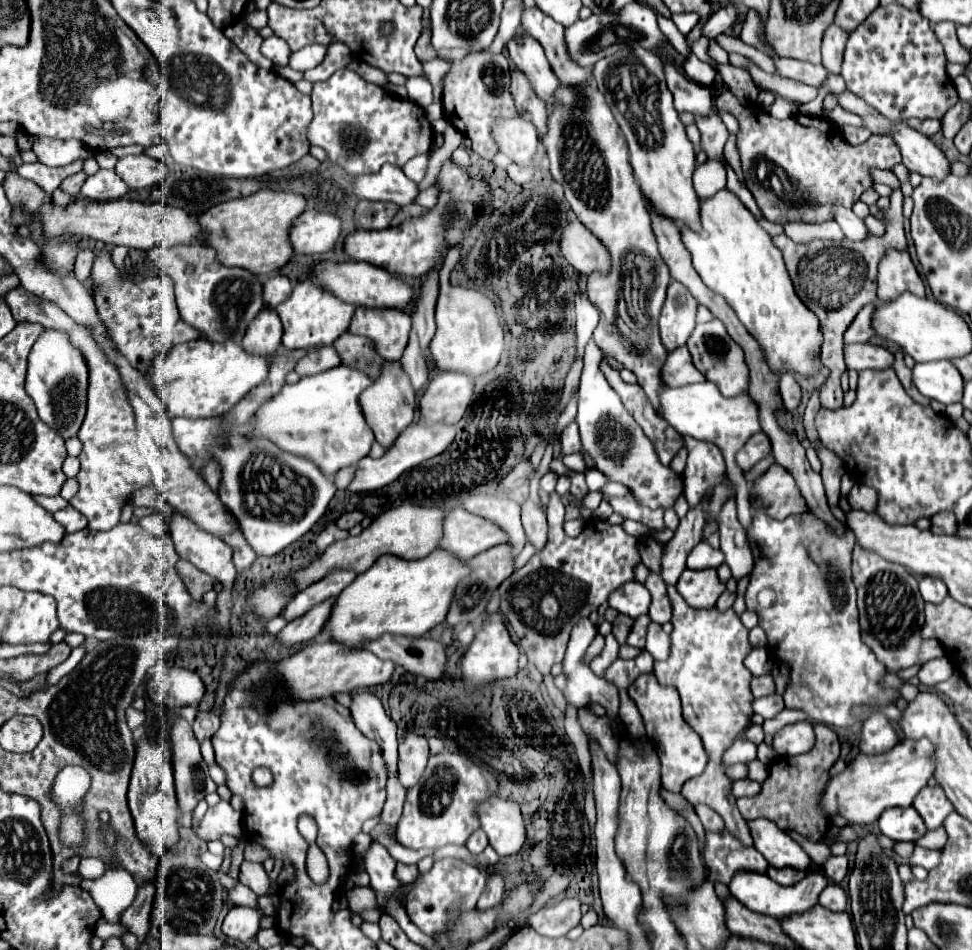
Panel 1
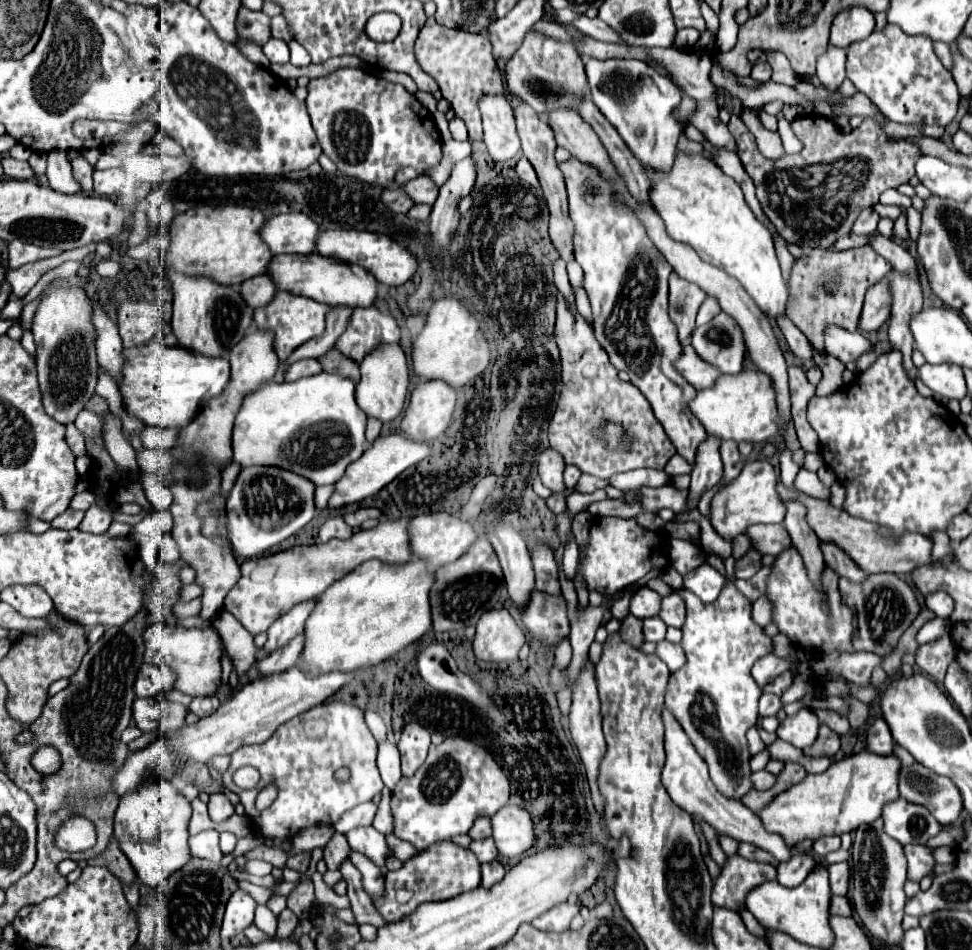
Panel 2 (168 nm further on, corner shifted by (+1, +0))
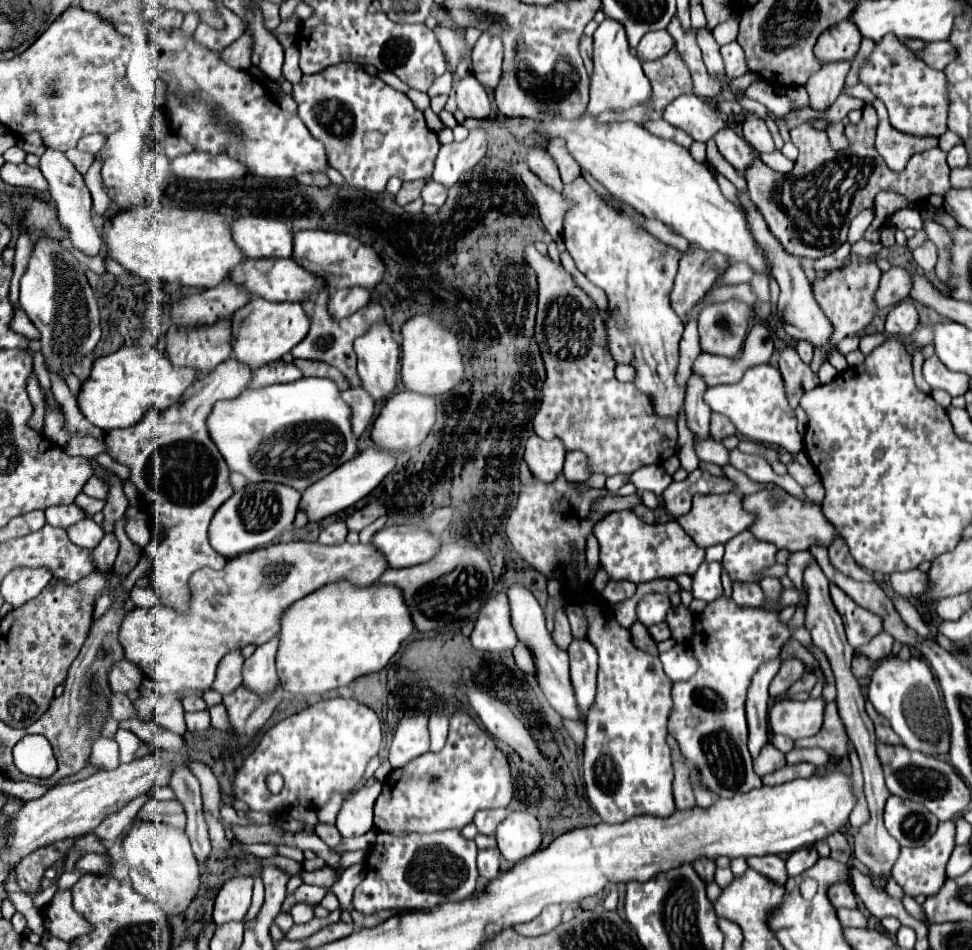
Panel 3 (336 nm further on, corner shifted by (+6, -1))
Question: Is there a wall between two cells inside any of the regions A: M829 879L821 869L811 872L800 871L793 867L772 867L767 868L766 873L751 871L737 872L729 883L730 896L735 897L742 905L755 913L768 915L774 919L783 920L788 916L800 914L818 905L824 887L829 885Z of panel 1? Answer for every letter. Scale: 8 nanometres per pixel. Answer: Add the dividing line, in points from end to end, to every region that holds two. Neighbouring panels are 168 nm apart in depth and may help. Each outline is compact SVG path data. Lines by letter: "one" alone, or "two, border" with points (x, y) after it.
A: two, border (807, 871), (796, 883), (790, 885), (780, 884), (766, 873)

